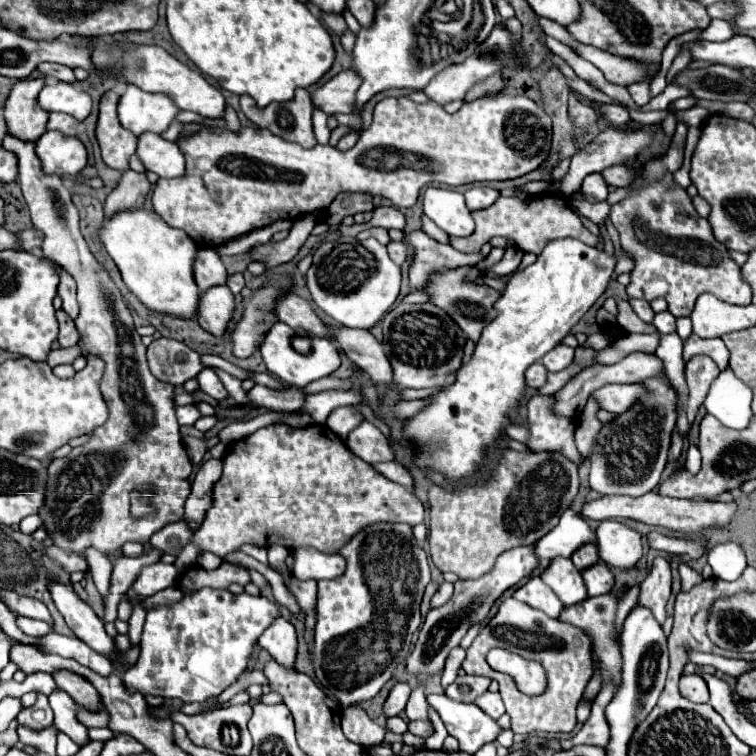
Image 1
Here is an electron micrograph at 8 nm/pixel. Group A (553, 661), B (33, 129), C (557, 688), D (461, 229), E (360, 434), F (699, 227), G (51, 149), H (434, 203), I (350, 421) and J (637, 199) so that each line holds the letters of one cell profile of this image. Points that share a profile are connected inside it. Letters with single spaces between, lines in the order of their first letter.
A C
B
D H
E
F J
G
I

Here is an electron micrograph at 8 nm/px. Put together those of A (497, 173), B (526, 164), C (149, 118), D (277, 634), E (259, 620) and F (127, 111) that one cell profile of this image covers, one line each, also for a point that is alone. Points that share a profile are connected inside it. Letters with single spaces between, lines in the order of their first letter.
A B
C F
D
E

